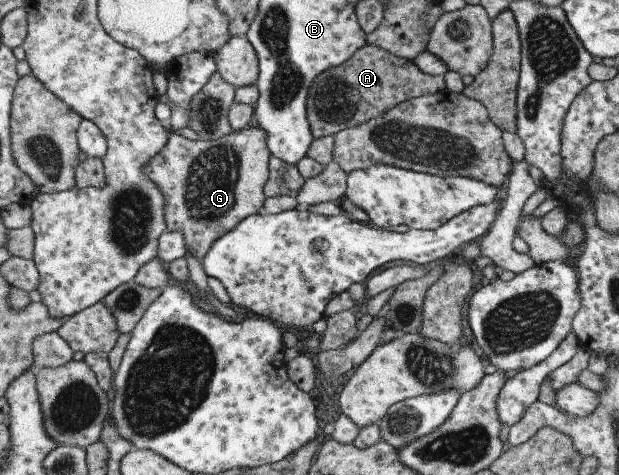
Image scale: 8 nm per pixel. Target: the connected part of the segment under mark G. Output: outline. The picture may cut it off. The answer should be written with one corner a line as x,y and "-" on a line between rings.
251,124
213,141
189,140
169,131
164,147
144,164
141,172
161,193
165,232
181,233
184,241
183,258
184,254
189,252
203,264
205,253
214,240
235,228
240,220
258,213
266,199
262,188
268,177
269,157
271,156
266,145
266,134
262,128

